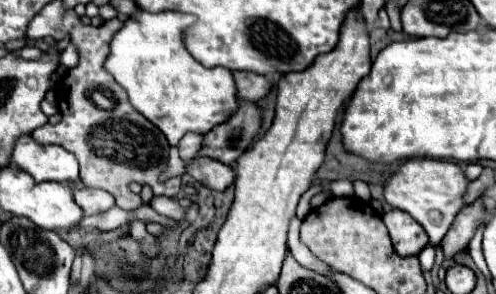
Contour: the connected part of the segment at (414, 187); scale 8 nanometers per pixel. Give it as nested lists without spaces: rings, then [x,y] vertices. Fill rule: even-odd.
[[[409,159],[383,185],[383,199],[393,209],[401,209],[419,221],[429,237],[429,245],[437,247],[449,231],[455,215],[463,209],[463,195],[469,181],[463,171],[451,161]]]

